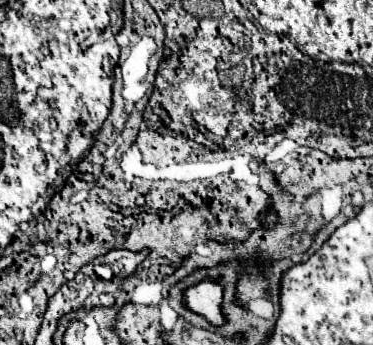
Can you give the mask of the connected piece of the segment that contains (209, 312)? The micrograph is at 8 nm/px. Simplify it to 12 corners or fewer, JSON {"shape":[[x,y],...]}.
{"shape":[[205,277],[183,291],[189,311],[211,325],[227,323],[221,277]]}

